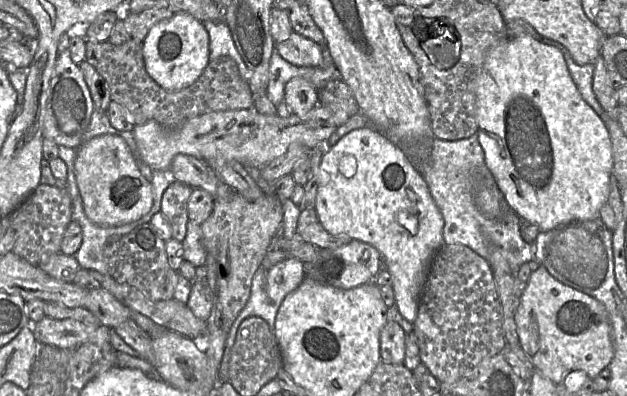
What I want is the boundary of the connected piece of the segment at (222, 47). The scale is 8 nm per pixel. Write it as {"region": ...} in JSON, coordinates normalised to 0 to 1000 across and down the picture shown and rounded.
{"region":[[[327,53],[324,61],[333,88],[335,154],[357,141],[367,144],[378,162],[384,194],[396,207],[402,194],[402,184],[381,136],[359,53]]]}

